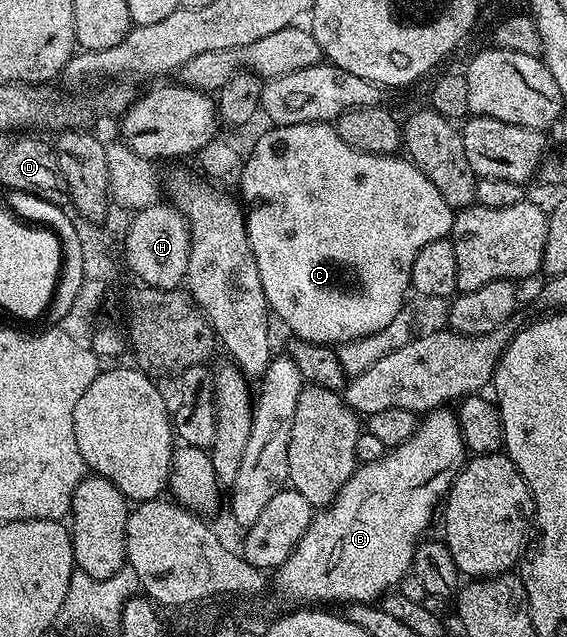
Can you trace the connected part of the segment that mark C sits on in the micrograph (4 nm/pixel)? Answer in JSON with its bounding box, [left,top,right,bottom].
[239,122,455,347]

